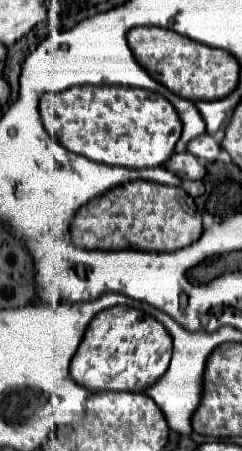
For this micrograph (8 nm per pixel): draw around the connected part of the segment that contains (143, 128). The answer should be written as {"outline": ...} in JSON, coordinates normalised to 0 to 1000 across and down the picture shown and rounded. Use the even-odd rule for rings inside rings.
{"outline":[[[293,193],[252,206],[178,211],[161,246],[194,290],[252,313],[269,330],[401,361],[533,375],[682,366],[756,290],[723,237],[665,206],[616,197]]]}

